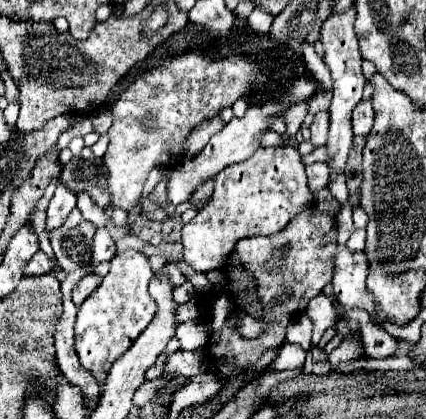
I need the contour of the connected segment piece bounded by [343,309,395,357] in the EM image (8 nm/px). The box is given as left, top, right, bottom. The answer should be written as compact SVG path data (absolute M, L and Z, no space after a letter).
M345 309L343 311L349 319L357 319L361 323L361 337L365 345L367 357L389 357L395 351L395 339L379 325L373 323L371 315L363 309Z

